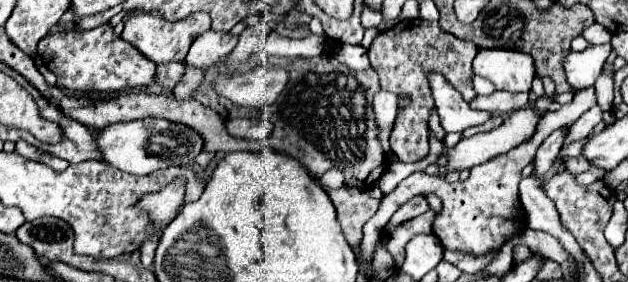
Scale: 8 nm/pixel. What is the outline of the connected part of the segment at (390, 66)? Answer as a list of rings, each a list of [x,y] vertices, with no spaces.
[[[405,19],[399,21],[395,27],[381,31],[371,47],[369,47],[369,59],[371,67],[379,75],[381,89],[397,93],[397,95],[409,95],[411,105],[399,111],[389,143],[395,155],[401,161],[419,161],[429,153],[429,117],[435,109],[431,99],[431,87],[427,73],[441,73],[445,79],[449,79],[451,85],[463,95],[465,101],[471,101],[475,97],[473,85],[471,85],[471,61],[477,53],[477,47],[469,41],[459,41],[451,33],[441,31],[437,21],[423,21],[423,19]]]

